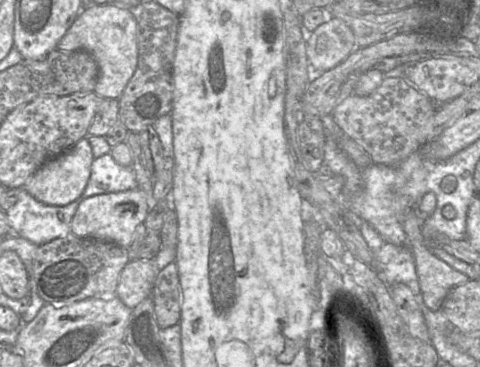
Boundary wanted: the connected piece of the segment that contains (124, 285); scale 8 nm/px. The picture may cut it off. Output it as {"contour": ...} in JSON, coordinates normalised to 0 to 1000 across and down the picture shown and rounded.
{"contour":[[[273,706],[250,744],[242,807],[273,845],[317,807],[331,736],[321,708]]]}

